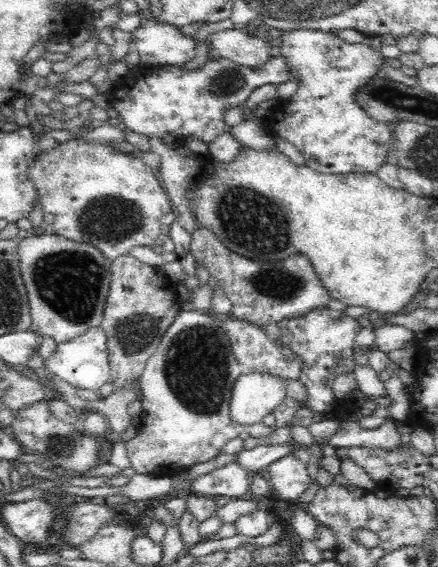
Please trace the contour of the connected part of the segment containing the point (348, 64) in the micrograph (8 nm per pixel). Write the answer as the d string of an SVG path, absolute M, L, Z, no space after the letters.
M296 29L284 31L280 36L282 47L280 56L288 63L290 79L297 81L296 92L288 102L279 101L269 110L269 117L264 121L266 131L270 136L280 136L292 142L305 158L305 164L321 174L348 175L374 174L378 168L386 164L388 150L392 148L393 127L390 123L378 122L372 118L357 102L355 94L359 88L365 87L376 74L385 58L378 48L364 43L349 43L334 35L332 32L308 31Z

